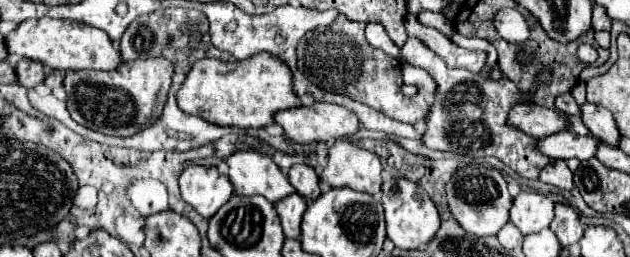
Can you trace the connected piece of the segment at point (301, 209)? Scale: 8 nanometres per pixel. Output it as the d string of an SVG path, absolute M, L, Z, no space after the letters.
M291 194L283 200L279 200L279 204L275 208L279 212L285 238L295 238L295 240L301 238L301 220L307 210L305 198L299 194Z

